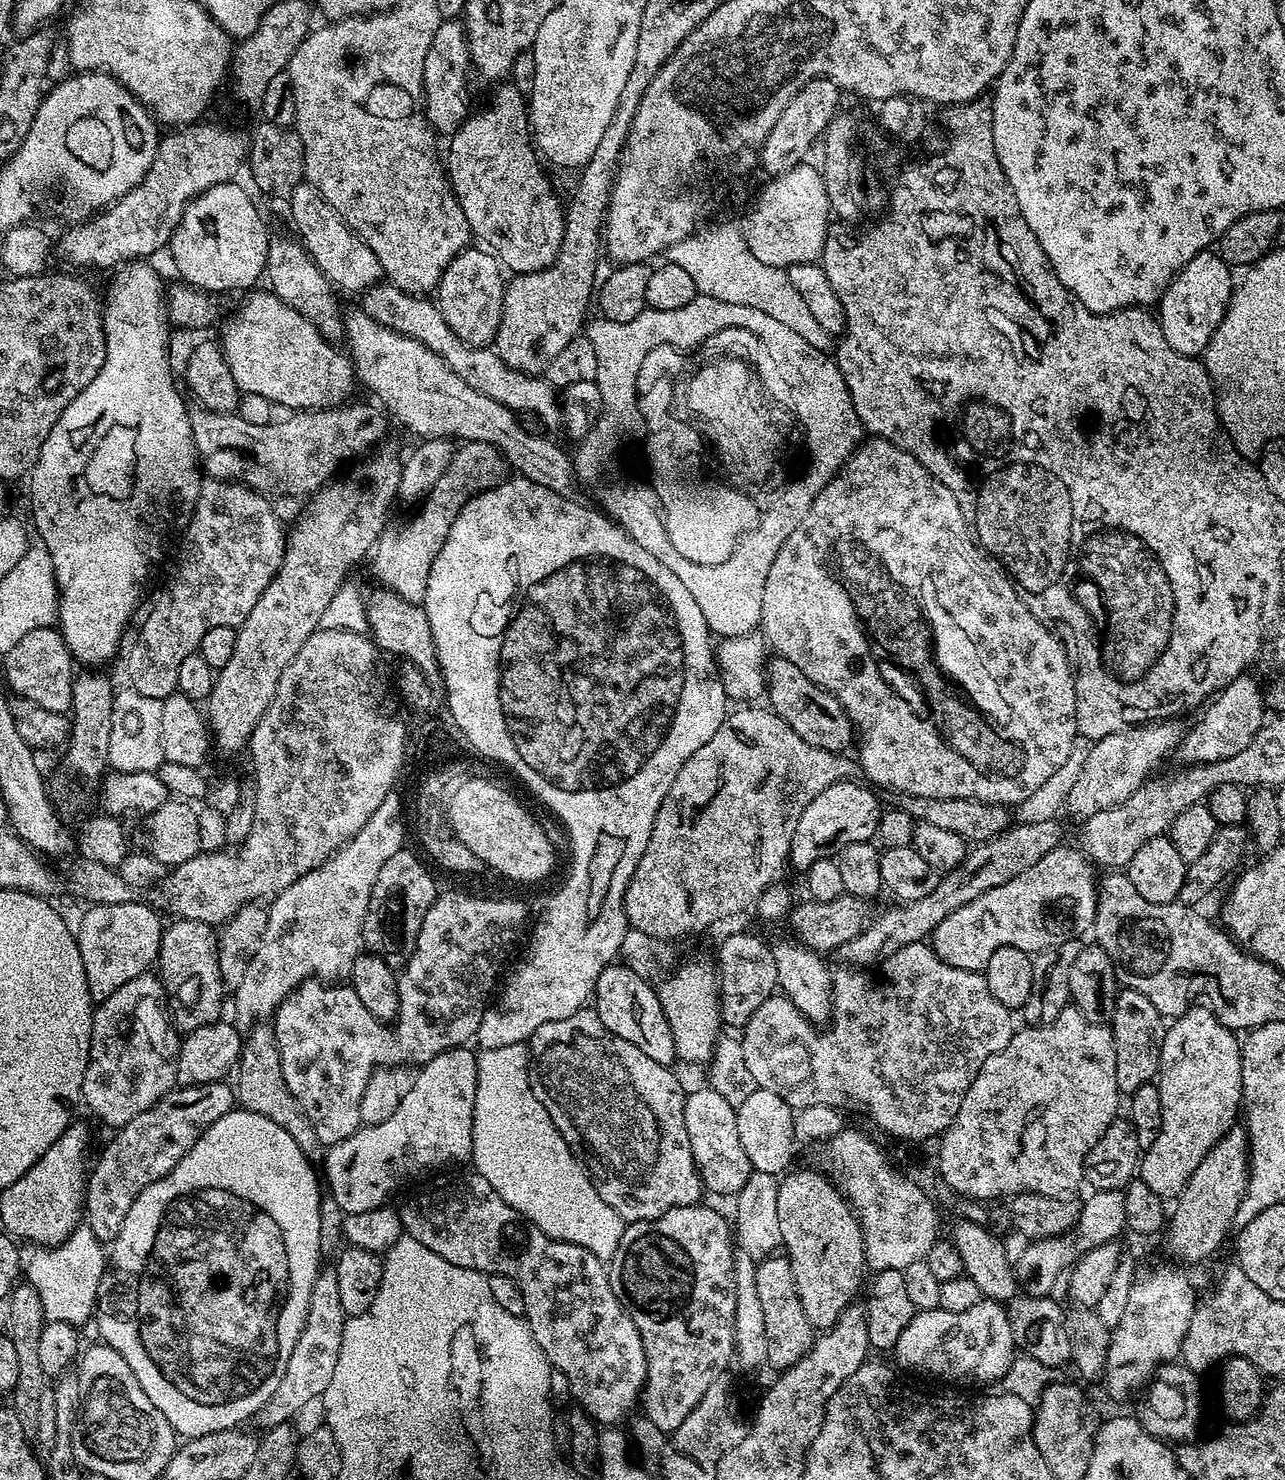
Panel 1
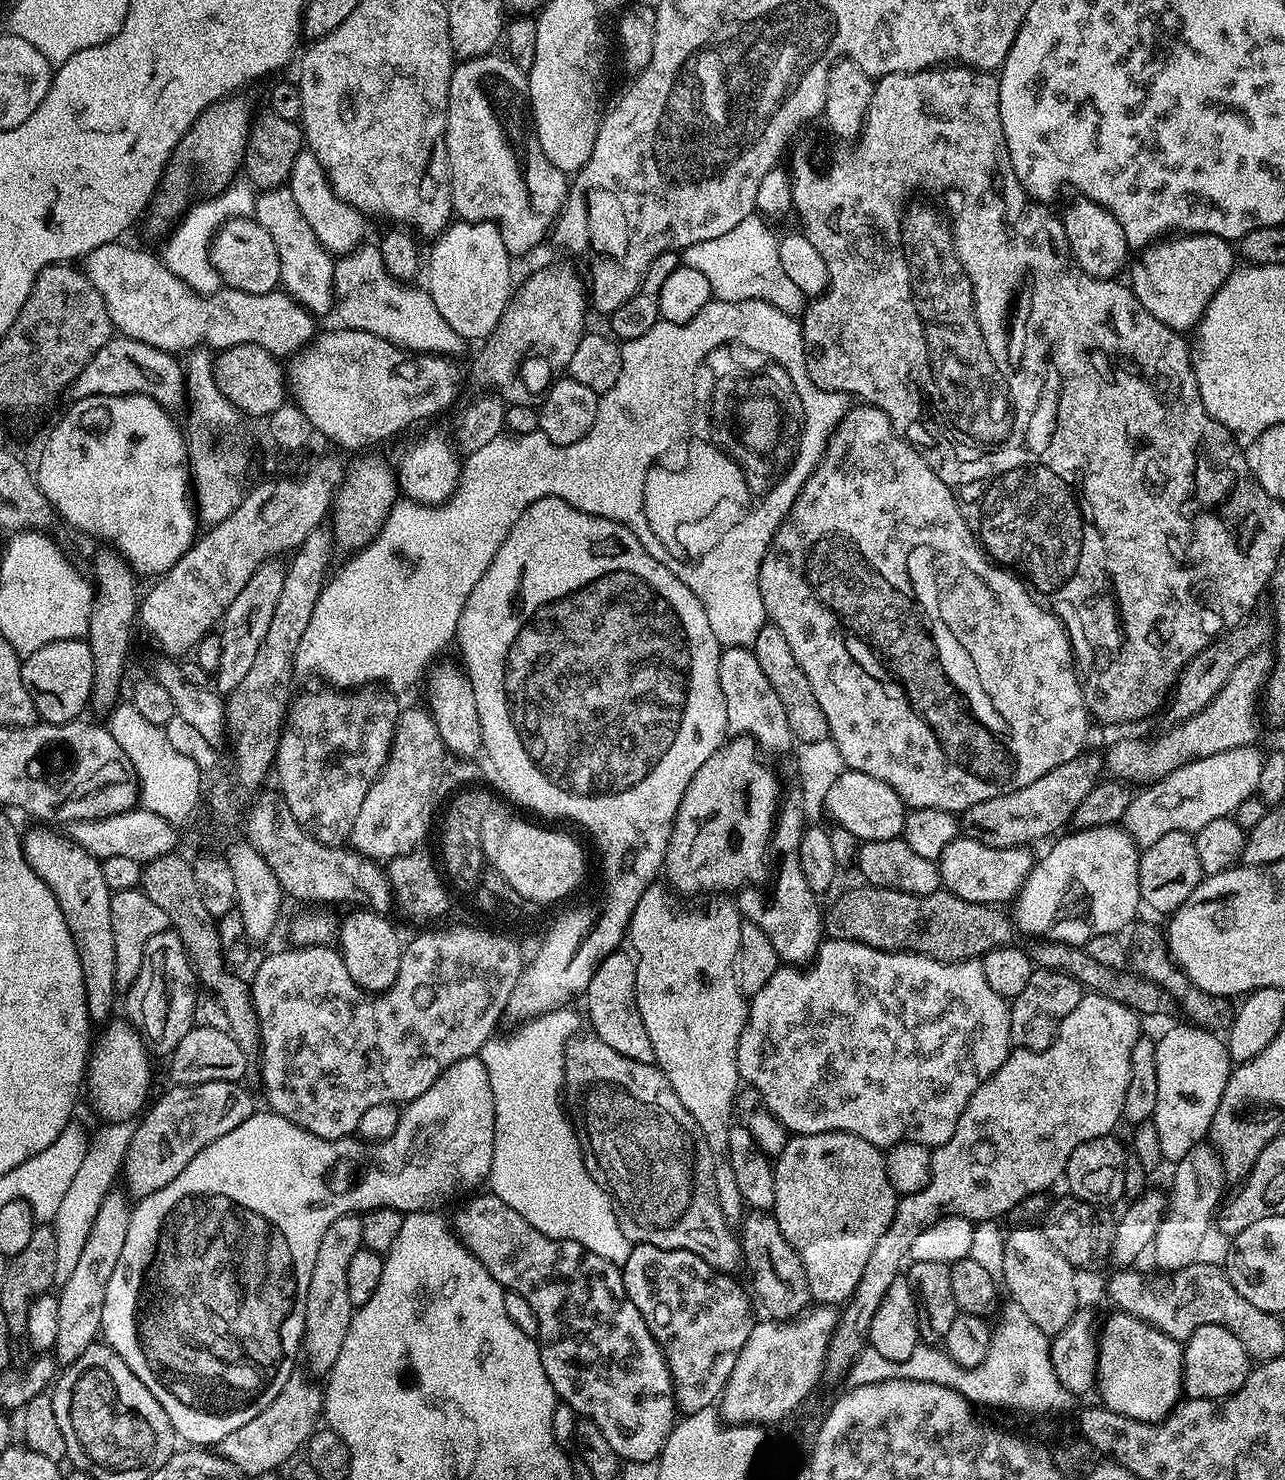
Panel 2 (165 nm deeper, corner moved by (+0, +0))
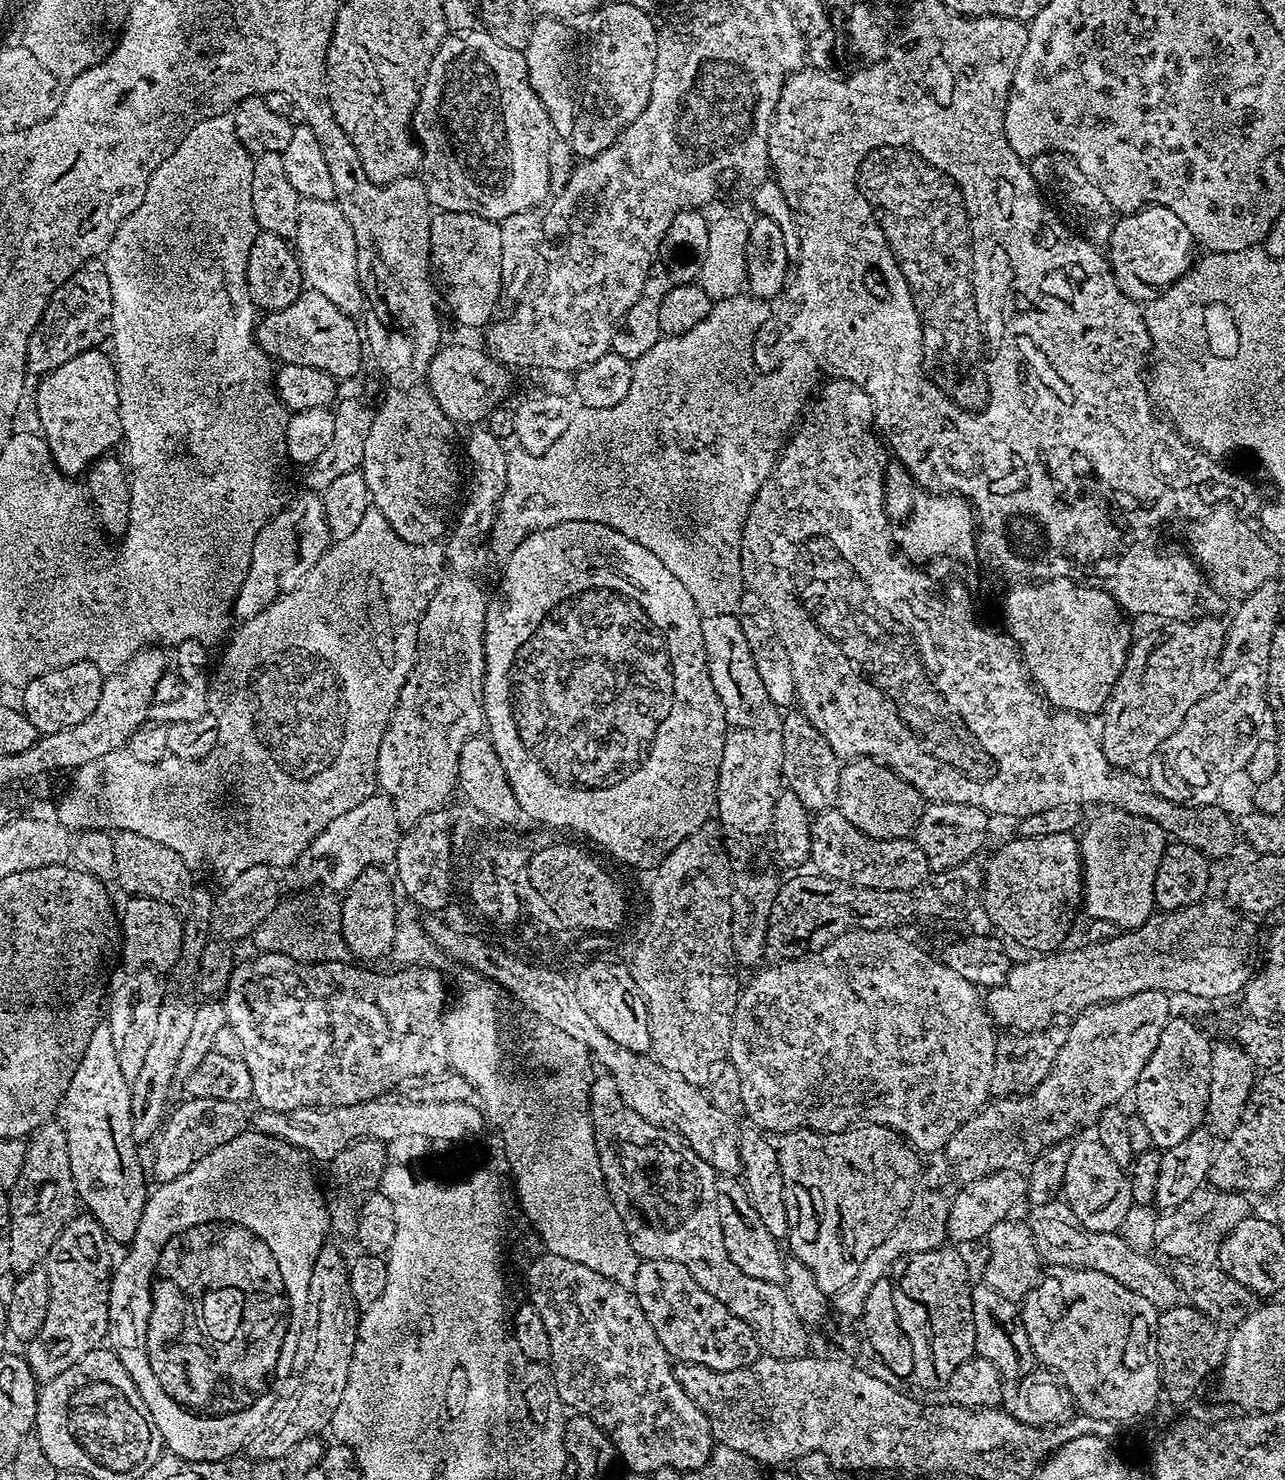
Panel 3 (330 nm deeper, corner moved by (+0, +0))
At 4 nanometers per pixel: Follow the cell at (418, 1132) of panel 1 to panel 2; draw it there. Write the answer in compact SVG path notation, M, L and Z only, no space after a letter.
M474 1055L470 1058L462 1058L458 1062L454 1062L438 1077L434 1082L434 1086L430 1086L430 1090L426 1090L426 1094L418 1094L418 1098L407 1101L407 1103L403 1105L400 1114L398 1130L394 1130L394 1134L390 1134L390 1138L373 1143L371 1146L356 1138L323 1140L314 1134L310 1134L304 1128L298 1127L294 1122L277 1116L276 1113L271 1110L263 1111L264 1112L257 1111L250 1118L246 1118L246 1122L242 1122L242 1126L230 1130L230 1134L222 1134L214 1142L210 1142L210 1146L203 1148L186 1166L186 1170L182 1170L182 1174L178 1174L178 1178L174 1178L174 1182L170 1182L170 1186L162 1186L162 1190L154 1190L154 1194L145 1197L139 1203L141 1205L135 1207L134 1214L129 1218L127 1248L122 1250L119 1269L113 1274L111 1287L106 1290L105 1305L102 1306L102 1336L108 1347L112 1348L120 1355L122 1362L126 1362L126 1366L130 1366L130 1370L134 1370L134 1374L144 1383L146 1390L150 1390L150 1394L154 1394L154 1398L158 1398L162 1410L166 1410L166 1418L170 1418L172 1430L176 1433L177 1437L179 1437L181 1441L189 1440L189 1442L192 1443L189 1445L192 1446L219 1445L220 1440L226 1438L226 1434L234 1434L234 1430L246 1426L246 1422L250 1422L250 1418L258 1418L258 1414L262 1414L262 1410L266 1410L266 1406L270 1406L270 1402L274 1402L274 1398L278 1398L282 1386L286 1386L286 1382L297 1367L296 1356L298 1360L298 1353L302 1348L304 1319L306 1318L306 1290L310 1286L310 1274L314 1274L314 1258L318 1258L318 1246L322 1242L322 1234L326 1234L326 1230L330 1227L330 1222L334 1222L340 1216L363 1214L370 1211L371 1208L393 1208L405 1214L435 1209L437 1207L435 1204L438 1203L440 1199L450 1199L459 1188L464 1192L469 1191L468 1193L471 1193L473 1190L476 1190L471 1190L471 1188L478 1187L480 1183L483 1185L488 1179L490 1166L494 1158L494 1094L490 1090L490 1078L486 1074L486 1066L480 1061L479 1055Z

